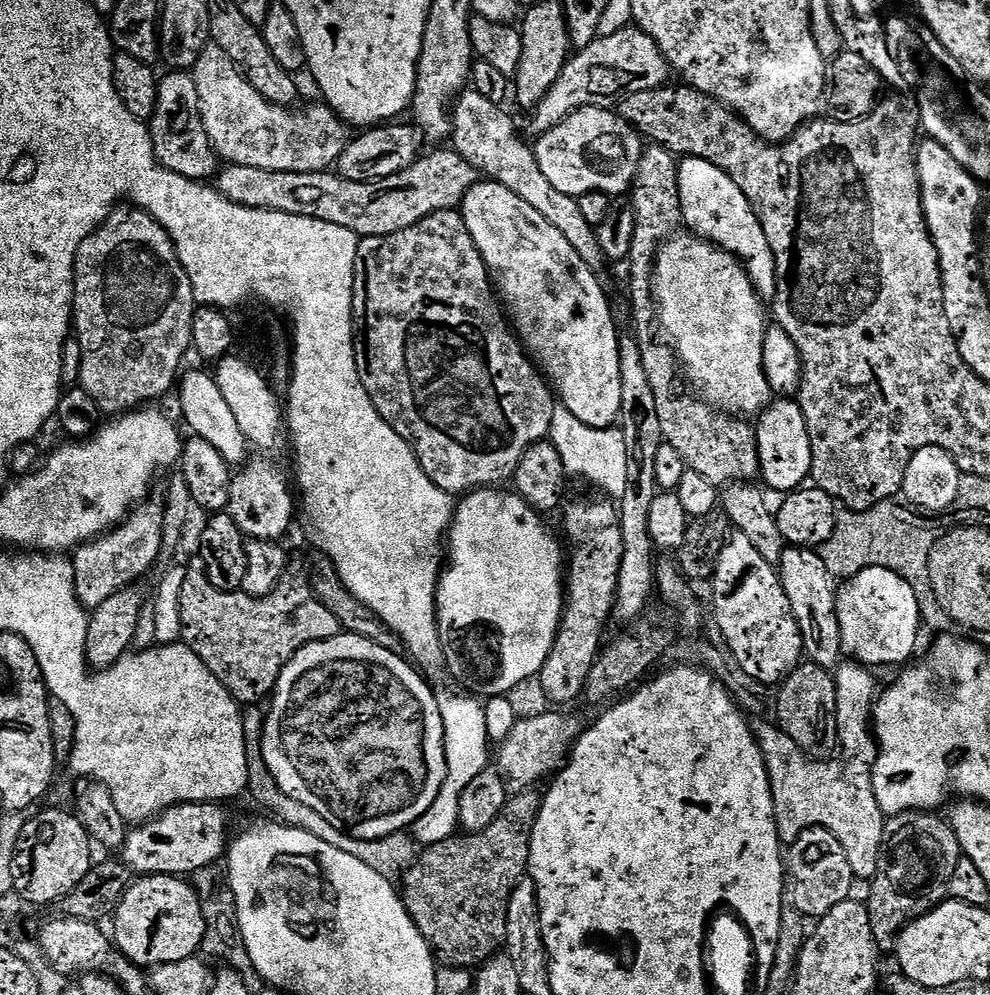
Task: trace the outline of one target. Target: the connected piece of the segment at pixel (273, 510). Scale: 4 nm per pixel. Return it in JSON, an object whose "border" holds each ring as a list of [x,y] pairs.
{"border":[[[252,458],[232,477],[230,502],[226,511],[234,518],[234,522],[238,522],[238,530],[248,540],[280,542],[292,524],[292,515],[298,512],[297,501],[296,504],[292,501],[292,492],[294,496],[289,473],[287,476],[272,460]]]}

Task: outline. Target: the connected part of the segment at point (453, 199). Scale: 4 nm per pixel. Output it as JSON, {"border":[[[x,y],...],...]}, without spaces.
{"border":[[[454,150],[447,151],[425,151],[406,170],[390,174],[390,178],[370,182],[343,180],[332,170],[275,172],[258,170],[254,166],[228,164],[219,169],[214,187],[238,206],[305,216],[330,222],[334,226],[346,226],[346,230],[353,232],[357,238],[398,234],[422,222],[422,218],[430,218],[430,214],[459,209],[465,194],[478,183],[476,168]]]}

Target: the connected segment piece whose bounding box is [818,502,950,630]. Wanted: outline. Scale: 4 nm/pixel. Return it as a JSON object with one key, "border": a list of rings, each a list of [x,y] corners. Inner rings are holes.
{"border":[[[885,502],[867,510],[841,511],[834,534],[830,534],[827,542],[818,549],[822,562],[826,562],[826,570],[840,582],[850,579],[867,567],[886,567],[887,570],[896,571],[914,588],[923,623],[927,627],[929,624],[932,628],[940,628],[936,630],[947,629],[944,627],[949,627],[948,615],[942,606],[936,608],[938,602],[934,590],[928,592],[930,576],[924,576],[924,564],[920,564],[924,556],[920,556],[920,548],[914,542],[908,542],[908,545],[892,544],[892,532],[884,528],[887,524],[912,524],[916,520],[917,513],[911,507],[896,503],[900,502]]]}

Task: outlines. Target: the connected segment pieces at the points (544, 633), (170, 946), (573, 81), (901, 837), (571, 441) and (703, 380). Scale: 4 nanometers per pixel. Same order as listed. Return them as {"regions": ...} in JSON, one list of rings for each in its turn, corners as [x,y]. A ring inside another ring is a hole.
{"regions":[[[[495,487],[490,488],[478,488],[475,489],[467,495],[463,497],[464,500],[455,505],[453,514],[452,514],[452,525],[448,527],[448,534],[446,537],[446,567],[440,573],[440,581],[438,582],[438,586],[436,587],[436,621],[438,622],[438,626],[440,627],[440,641],[442,642],[442,650],[444,651],[444,663],[446,665],[447,671],[452,671],[454,675],[457,676],[458,679],[461,680],[462,683],[465,684],[467,691],[469,693],[475,694],[480,698],[500,698],[505,694],[513,690],[514,686],[518,686],[520,682],[526,681],[526,679],[531,676],[539,677],[540,671],[542,670],[542,666],[546,662],[546,658],[550,654],[550,650],[554,646],[554,642],[556,641],[556,631],[560,628],[560,615],[564,613],[564,601],[566,599],[566,556],[565,553],[560,553],[560,544],[561,541],[548,533],[548,528],[544,525],[545,517],[541,515],[541,513],[537,512],[535,508],[532,507],[531,504],[528,503],[527,500],[522,496],[516,495],[515,491],[508,490],[508,492],[500,492],[504,490],[497,490]]],[[[144,874],[133,879],[116,908],[115,920],[116,936],[114,932],[114,943],[116,947],[120,949],[126,959],[134,961],[142,969],[151,970],[170,962],[182,962],[182,958],[190,958],[201,951],[205,930],[203,906],[200,904],[199,895],[191,883],[179,876],[150,876]]],[[[629,26],[590,42],[569,59],[568,65],[558,74],[558,82],[546,90],[546,98],[531,109],[533,137],[539,138],[554,126],[558,126],[578,108],[603,108],[615,105],[635,92],[651,92],[669,83],[668,59],[660,53],[660,47],[643,30]]],[[[913,810],[910,812],[899,812],[896,816],[888,816],[886,823],[884,825],[884,845],[880,851],[880,859],[886,865],[886,872],[888,868],[888,880],[884,880],[880,884],[880,905],[877,908],[874,908],[872,912],[872,933],[876,939],[877,949],[888,950],[895,949],[896,947],[896,938],[900,935],[900,932],[904,927],[909,924],[912,920],[917,920],[920,916],[925,916],[927,912],[932,912],[940,904],[944,903],[945,900],[949,899],[948,887],[950,886],[950,877],[953,876],[954,870],[958,867],[958,862],[962,855],[960,847],[958,846],[958,838],[954,834],[951,824],[948,823],[947,819],[943,815],[937,814],[932,810]]],[[[558,406],[554,410],[550,443],[558,450],[562,466],[569,477],[581,476],[601,488],[605,497],[619,502],[626,494],[626,438],[622,438],[619,427],[595,428],[578,422],[570,410]]],[[[677,234],[671,240],[665,240],[660,246],[659,252],[656,254],[656,263],[654,265],[654,275],[652,278],[652,299],[658,317],[658,324],[664,327],[667,343],[674,349],[679,363],[682,365],[683,375],[697,388],[695,391],[699,393],[703,399],[707,400],[713,408],[719,408],[721,412],[728,413],[729,416],[737,418],[756,418],[760,413],[772,403],[774,393],[770,388],[770,382],[767,381],[763,368],[763,340],[764,331],[766,329],[766,321],[764,322],[764,312],[766,316],[766,308],[762,305],[761,297],[756,295],[756,287],[752,285],[752,279],[748,277],[748,272],[743,264],[732,256],[729,252],[723,252],[721,248],[717,248],[715,244],[709,244],[707,240],[699,239],[691,234]],[[740,348],[756,348],[756,352],[748,352],[748,360],[752,360],[752,364],[736,364],[736,360],[740,360]],[[740,368],[748,368],[748,372],[744,372],[744,376],[740,376]]]]}

